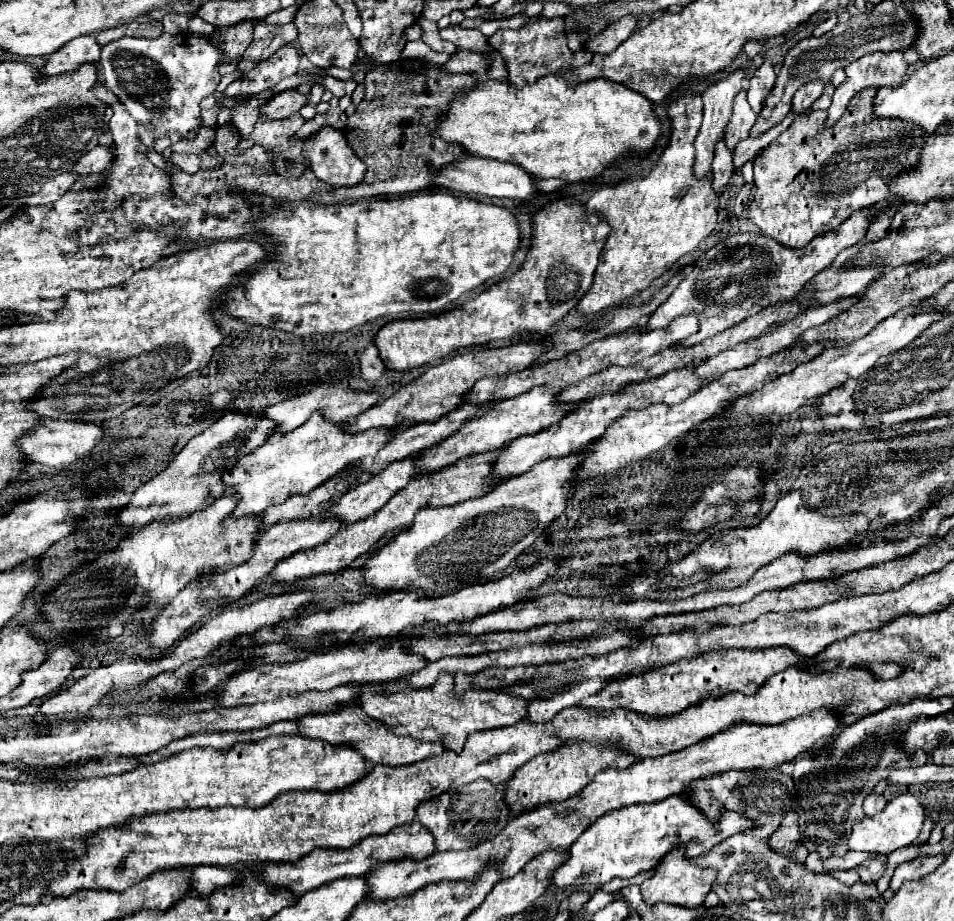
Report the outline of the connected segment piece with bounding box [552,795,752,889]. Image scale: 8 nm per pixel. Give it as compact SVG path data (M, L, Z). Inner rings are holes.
M672 795L672 797L666 797L664 801L656 801L656 803L628 805L624 809L616 809L616 811L606 813L604 817L596 819L572 843L572 847L568 849L568 859L560 867L556 867L556 871L552 873L552 883L560 889L566 889L566 887L580 887L580 885L586 885L586 883L588 885L602 885L602 883L608 883L614 877L628 879L628 877L638 875L640 871L650 871L652 867L656 867L658 861L676 845L684 845L688 857L698 857L702 853L708 853L714 845L718 845L726 837L730 837L734 833L740 833L740 831L746 831L750 827L752 827L752 823L748 819L744 819L742 815L724 811L722 817L720 817L720 827L714 829L714 825L708 821L708 817L702 811L698 811L688 799L684 801L680 795Z

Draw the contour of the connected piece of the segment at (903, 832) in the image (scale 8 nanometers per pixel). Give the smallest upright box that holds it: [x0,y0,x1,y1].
[848,793,926,855]

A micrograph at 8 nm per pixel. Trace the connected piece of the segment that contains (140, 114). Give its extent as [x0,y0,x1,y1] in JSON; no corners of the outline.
[100,33,222,139]

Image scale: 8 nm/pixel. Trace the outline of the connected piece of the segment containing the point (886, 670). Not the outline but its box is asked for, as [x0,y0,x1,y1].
[870,663,900,679]

